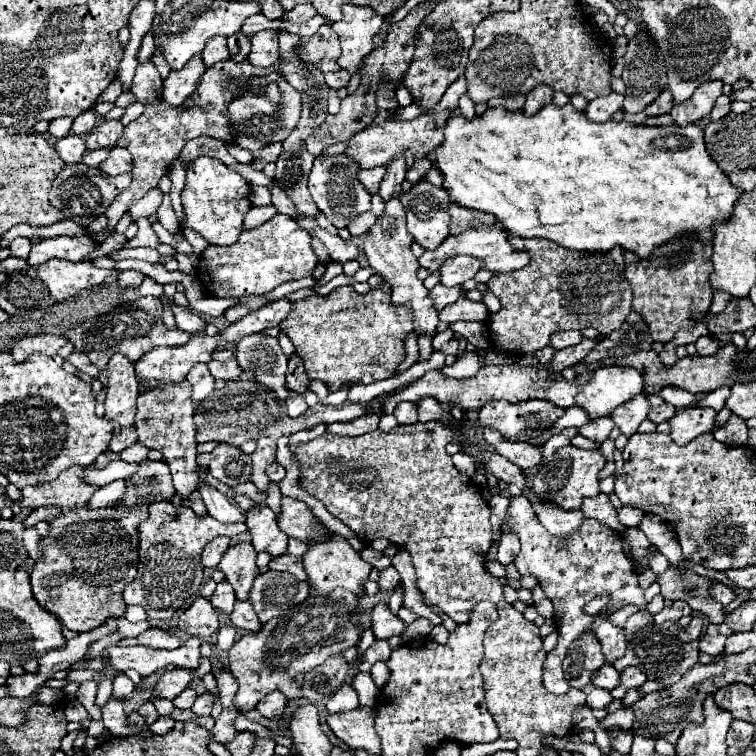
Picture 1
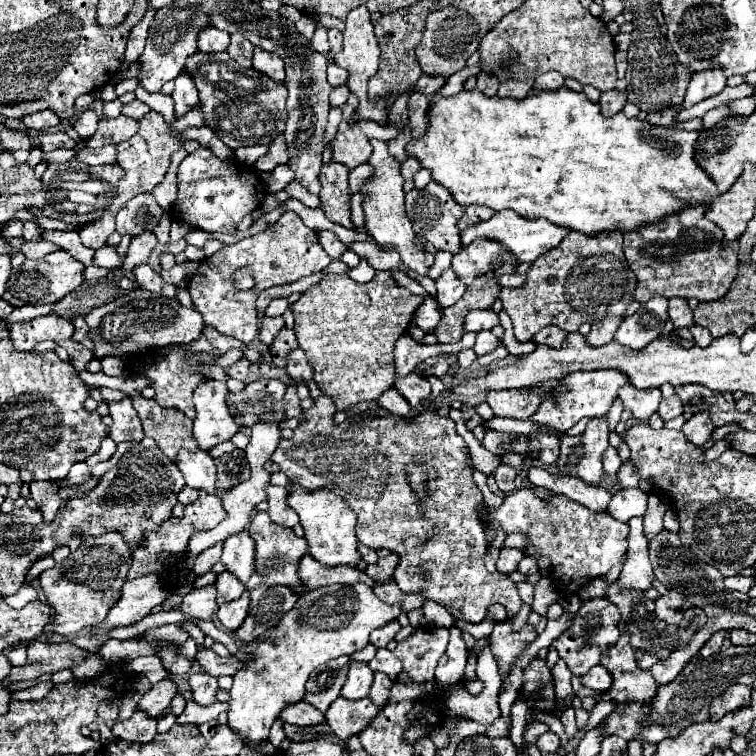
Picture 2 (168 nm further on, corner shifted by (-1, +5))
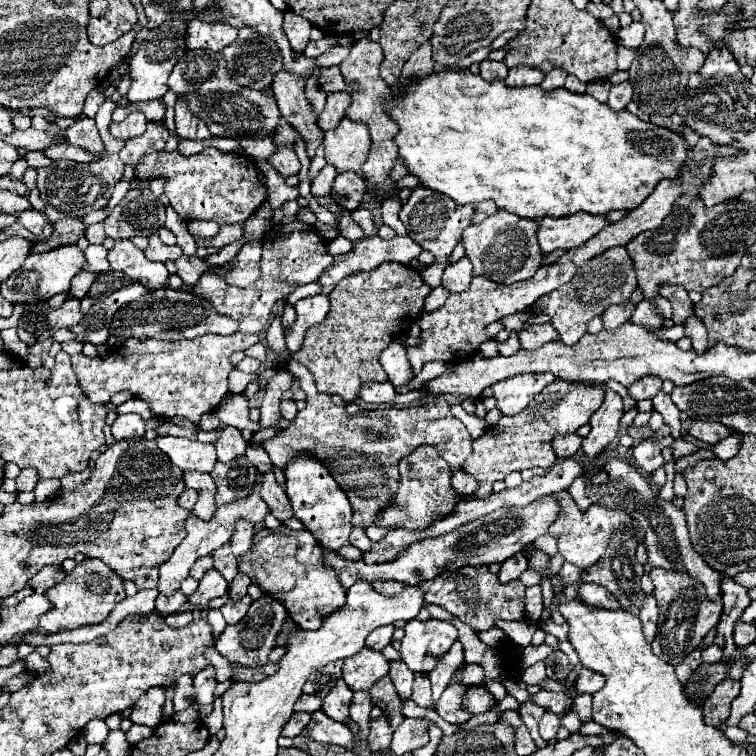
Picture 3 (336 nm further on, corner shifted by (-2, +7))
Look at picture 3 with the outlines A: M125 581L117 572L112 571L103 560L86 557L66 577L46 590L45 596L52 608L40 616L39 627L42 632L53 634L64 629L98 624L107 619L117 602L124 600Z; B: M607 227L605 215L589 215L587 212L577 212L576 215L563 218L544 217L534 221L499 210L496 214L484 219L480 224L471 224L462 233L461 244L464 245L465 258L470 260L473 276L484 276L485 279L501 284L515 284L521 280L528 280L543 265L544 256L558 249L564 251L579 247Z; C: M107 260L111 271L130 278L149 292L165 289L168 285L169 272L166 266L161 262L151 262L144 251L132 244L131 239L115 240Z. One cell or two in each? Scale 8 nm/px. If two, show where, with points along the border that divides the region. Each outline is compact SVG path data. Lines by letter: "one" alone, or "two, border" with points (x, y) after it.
A: one
B: two, border (537, 221), (535, 237), (539, 250), (544, 255)
C: one

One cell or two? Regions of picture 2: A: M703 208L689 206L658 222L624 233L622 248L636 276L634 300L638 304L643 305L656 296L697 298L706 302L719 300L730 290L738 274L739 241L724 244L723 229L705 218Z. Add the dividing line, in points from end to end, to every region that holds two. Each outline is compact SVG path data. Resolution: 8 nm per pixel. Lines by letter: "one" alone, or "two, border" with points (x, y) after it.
A: one

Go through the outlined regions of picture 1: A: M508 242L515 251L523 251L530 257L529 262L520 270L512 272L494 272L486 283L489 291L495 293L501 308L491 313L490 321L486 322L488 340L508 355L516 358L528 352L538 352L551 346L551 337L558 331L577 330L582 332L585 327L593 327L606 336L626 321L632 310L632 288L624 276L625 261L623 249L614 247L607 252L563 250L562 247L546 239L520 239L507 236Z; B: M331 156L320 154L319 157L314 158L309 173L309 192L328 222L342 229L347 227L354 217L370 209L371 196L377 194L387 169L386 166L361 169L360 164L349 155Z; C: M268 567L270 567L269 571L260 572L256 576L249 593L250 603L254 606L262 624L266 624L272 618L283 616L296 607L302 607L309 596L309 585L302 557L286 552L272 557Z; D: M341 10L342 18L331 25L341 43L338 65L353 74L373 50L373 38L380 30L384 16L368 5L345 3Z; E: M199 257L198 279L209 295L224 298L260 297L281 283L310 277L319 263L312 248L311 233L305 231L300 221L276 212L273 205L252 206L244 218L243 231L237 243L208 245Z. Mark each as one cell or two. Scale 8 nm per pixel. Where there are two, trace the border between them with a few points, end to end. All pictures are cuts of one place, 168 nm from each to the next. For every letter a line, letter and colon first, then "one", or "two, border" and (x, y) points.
A: one
B: two, border (361, 169), (357, 173), (357, 178), (371, 195)
C: two, border (270, 570), (290, 572), (299, 579), (306, 581)
D: one
E: two, border (277, 212), (257, 226), (243, 230)

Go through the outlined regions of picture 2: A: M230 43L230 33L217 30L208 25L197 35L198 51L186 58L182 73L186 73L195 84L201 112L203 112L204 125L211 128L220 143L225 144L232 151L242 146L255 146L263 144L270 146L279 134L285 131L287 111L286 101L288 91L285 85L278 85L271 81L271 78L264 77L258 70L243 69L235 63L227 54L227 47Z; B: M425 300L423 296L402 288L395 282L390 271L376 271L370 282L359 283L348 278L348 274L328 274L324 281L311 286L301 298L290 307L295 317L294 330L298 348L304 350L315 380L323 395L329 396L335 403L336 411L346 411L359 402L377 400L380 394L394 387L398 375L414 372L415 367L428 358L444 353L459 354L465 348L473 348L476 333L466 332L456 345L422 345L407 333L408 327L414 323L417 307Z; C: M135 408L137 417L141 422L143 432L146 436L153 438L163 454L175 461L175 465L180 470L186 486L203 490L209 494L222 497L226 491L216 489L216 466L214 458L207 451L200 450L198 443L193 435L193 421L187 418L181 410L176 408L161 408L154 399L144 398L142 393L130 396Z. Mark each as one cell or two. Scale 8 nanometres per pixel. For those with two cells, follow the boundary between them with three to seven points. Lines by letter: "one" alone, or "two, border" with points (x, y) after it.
A: two, border (198, 51), (209, 53), (225, 51)
B: two, border (406, 333), (403, 333), (394, 342), (393, 346), (393, 361), (397, 375)
C: two, border (198, 447), (194, 449), (182, 448), (174, 456), (174, 459)

